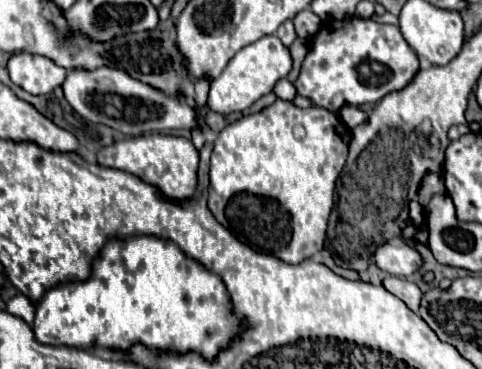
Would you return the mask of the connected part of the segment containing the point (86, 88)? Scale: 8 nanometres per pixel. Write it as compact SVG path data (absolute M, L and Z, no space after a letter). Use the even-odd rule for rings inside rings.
M108 66L96 70L70 70L62 84L62 90L68 104L82 118L106 124L128 136L142 136L158 130L192 128L196 124L196 114L188 104L182 104L180 100L164 94L164 90L136 82L136 78L124 74L124 70L112 70Z

